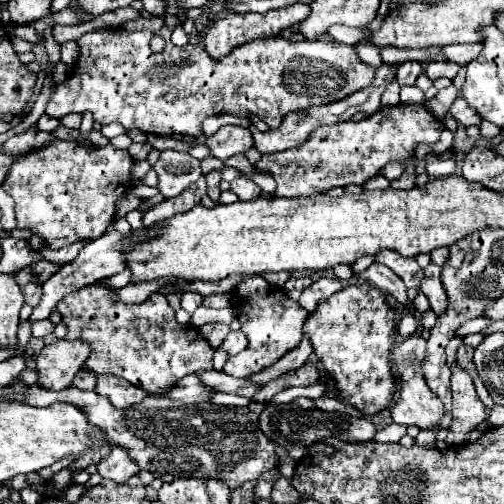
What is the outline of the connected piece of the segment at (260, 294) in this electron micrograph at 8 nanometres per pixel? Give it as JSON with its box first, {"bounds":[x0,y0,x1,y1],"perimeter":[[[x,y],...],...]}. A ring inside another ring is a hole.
{"bounds":[223,276,307,378],"perimeter":[[[253,276],[243,280],[231,294],[231,308],[237,320],[241,322],[241,330],[247,336],[249,344],[241,354],[231,356],[223,372],[237,378],[247,378],[271,364],[275,364],[279,358],[283,358],[287,352],[299,346],[303,338],[303,322],[307,318],[307,310],[303,310],[295,300],[291,300],[283,288],[277,288],[273,284],[267,284],[263,278]]]}

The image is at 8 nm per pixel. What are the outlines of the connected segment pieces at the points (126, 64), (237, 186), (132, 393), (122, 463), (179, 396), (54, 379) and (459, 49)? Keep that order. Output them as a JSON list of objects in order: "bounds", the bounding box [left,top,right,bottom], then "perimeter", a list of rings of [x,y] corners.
[{"bounds":[45,26,375,136],"perimeter":[[[163,26],[159,34],[165,40],[165,50],[155,54],[149,48],[149,40],[153,32],[135,30],[129,32],[125,28],[117,30],[93,30],[83,34],[77,44],[81,48],[81,56],[77,64],[71,68],[71,74],[65,82],[59,82],[53,88],[53,94],[45,106],[45,114],[51,118],[63,118],[71,112],[91,112],[93,120],[101,126],[117,120],[125,126],[125,130],[141,130],[145,134],[157,136],[203,136],[203,120],[209,116],[231,114],[231,116],[257,116],[269,128],[279,128],[283,118],[291,112],[305,114],[313,106],[323,106],[329,102],[343,100],[373,82],[375,70],[363,64],[353,46],[347,44],[331,44],[325,40],[319,42],[297,42],[289,44],[283,38],[267,38],[259,42],[249,42],[239,46],[227,54],[227,58],[215,62],[209,54],[193,44],[175,46],[171,42],[171,28]]]},{"bounds":[231,174,261,200],"perimeter":[[[241,174],[231,182],[231,190],[239,196],[239,200],[255,200],[261,196],[261,188],[251,180],[251,176]]]},{"bounds":[95,374,145,410],"perimeter":[[[103,374],[97,378],[95,392],[109,398],[109,402],[119,410],[129,408],[133,404],[139,404],[141,398],[145,396],[137,386],[131,386],[123,378],[115,378],[111,374]]]},{"bounds":[97,446,139,484],"perimeter":[[[115,446],[111,450],[111,454],[97,464],[97,468],[99,468],[101,478],[113,480],[115,484],[123,484],[139,472],[139,466],[135,466],[135,462],[131,462],[129,454],[125,450],[115,448]]]},{"bounds":[165,374,215,404],"perimeter":[[[189,374],[181,378],[179,386],[175,386],[175,390],[169,390],[165,396],[179,400],[183,404],[199,404],[199,402],[209,402],[213,392],[215,390],[211,386],[205,386],[195,374]]]},{"bounds":[35,340,89,390],"perimeter":[[[57,340],[55,344],[45,346],[35,358],[37,384],[47,390],[65,390],[75,378],[75,374],[81,370],[87,354],[89,348],[83,340]]]},{"bounds":[443,44,483,64],"perimeter":[[[453,44],[453,46],[445,46],[443,48],[443,58],[457,62],[457,64],[469,64],[471,60],[475,60],[481,52],[483,44]]]}]

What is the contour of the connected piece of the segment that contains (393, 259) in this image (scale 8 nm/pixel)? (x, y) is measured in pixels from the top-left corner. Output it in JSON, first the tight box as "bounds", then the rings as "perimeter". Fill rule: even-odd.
{"bounds":[375,250,423,288],"perimeter":[[[383,250],[383,254],[375,256],[375,262],[391,268],[405,282],[407,288],[419,288],[419,284],[423,280],[423,270],[415,262],[415,258],[403,258],[403,256],[395,254],[393,250],[391,252]]]}

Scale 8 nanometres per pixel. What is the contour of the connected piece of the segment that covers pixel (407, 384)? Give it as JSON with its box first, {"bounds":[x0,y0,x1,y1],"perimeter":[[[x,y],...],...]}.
{"bounds":[391,338,445,430],"perimeter":[[[407,338],[393,350],[393,366],[401,374],[401,392],[399,392],[399,400],[397,400],[395,408],[391,410],[391,418],[393,418],[395,424],[417,426],[419,430],[431,430],[431,428],[439,426],[445,412],[441,412],[439,398],[425,396],[425,382],[423,382],[423,374],[421,374],[423,352],[425,352],[423,346],[425,344],[419,344],[417,340],[419,338]]]}

